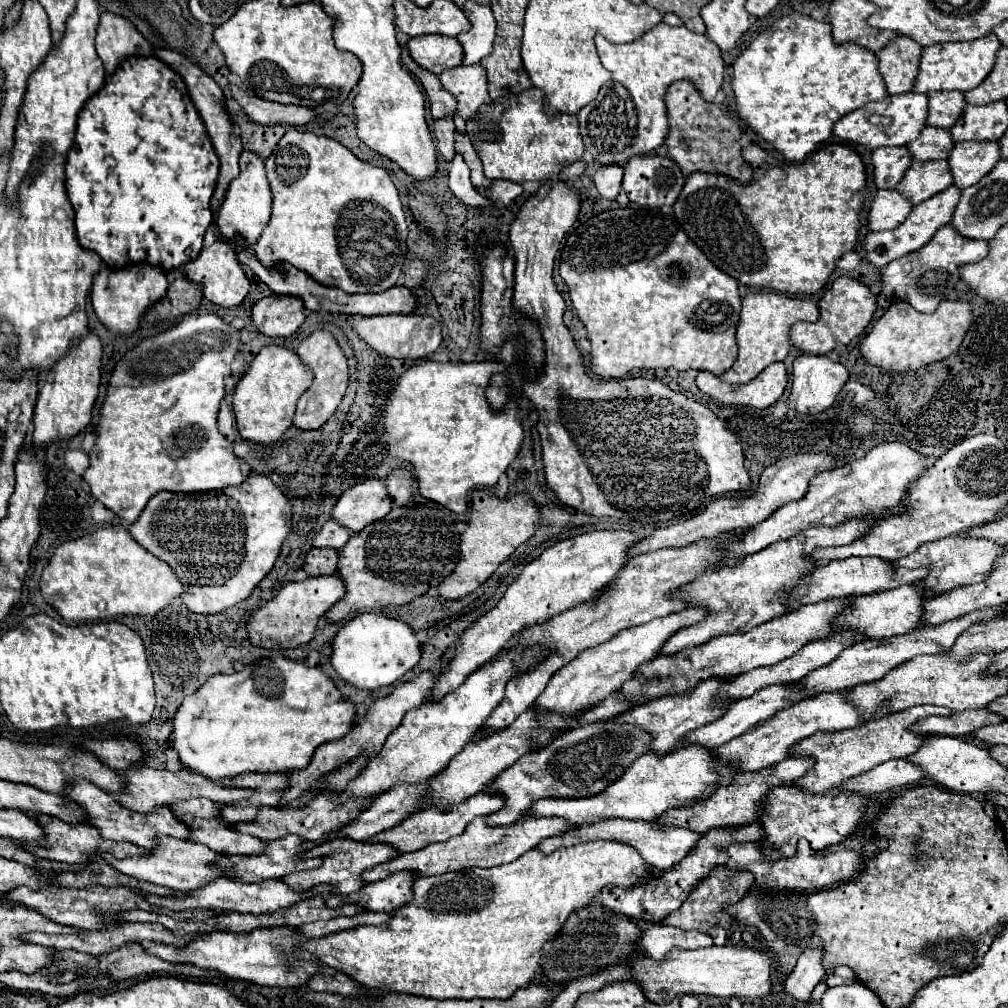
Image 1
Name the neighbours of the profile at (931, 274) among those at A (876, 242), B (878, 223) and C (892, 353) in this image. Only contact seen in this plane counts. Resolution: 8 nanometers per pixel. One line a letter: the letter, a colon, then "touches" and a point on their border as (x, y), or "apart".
A: touches (918, 248)
B: apart
C: touches (920, 310)

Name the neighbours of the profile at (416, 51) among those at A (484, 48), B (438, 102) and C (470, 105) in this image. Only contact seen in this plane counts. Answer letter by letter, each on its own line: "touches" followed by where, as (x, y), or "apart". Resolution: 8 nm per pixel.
A: touches (461, 48)
B: touches (419, 63)
C: touches (449, 68)

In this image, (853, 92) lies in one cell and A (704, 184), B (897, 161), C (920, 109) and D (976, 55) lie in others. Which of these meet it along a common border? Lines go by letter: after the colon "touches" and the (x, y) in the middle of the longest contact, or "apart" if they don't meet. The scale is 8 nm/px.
A: touches (802, 160)
B: apart
C: touches (856, 110)
D: apart

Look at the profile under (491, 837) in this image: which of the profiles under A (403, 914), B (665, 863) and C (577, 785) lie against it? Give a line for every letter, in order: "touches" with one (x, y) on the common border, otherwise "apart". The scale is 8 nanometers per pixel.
A: touches (477, 866)
B: touches (554, 836)
C: touches (501, 825)

